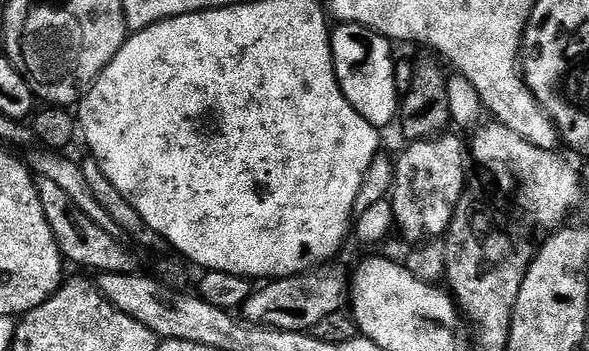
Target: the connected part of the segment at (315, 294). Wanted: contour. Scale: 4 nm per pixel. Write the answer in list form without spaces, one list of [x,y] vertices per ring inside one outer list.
[[[322,272],[295,274],[292,278],[276,278],[259,285],[262,287],[259,290],[257,287],[241,306],[241,317],[247,323],[265,326],[267,330],[285,330],[287,334],[309,332],[324,320],[324,316],[339,313],[348,294],[347,283],[342,283],[340,275],[318,273]]]

